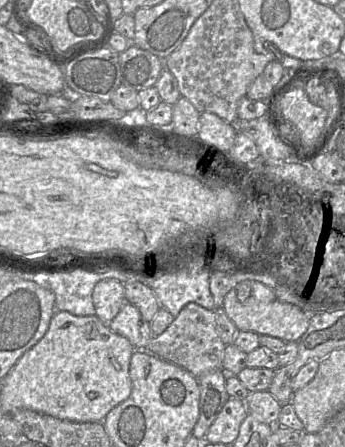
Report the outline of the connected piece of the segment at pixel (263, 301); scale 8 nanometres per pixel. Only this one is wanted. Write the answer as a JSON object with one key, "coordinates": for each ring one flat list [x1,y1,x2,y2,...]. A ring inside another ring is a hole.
{"coordinates":[[248,280,248,283,250,283,251,292,244,302,238,301,234,287,226,294,222,304,226,315,234,323,237,330,268,335,285,342,298,342,309,326,310,315,305,309,292,303,279,301,273,288,261,282]]}

